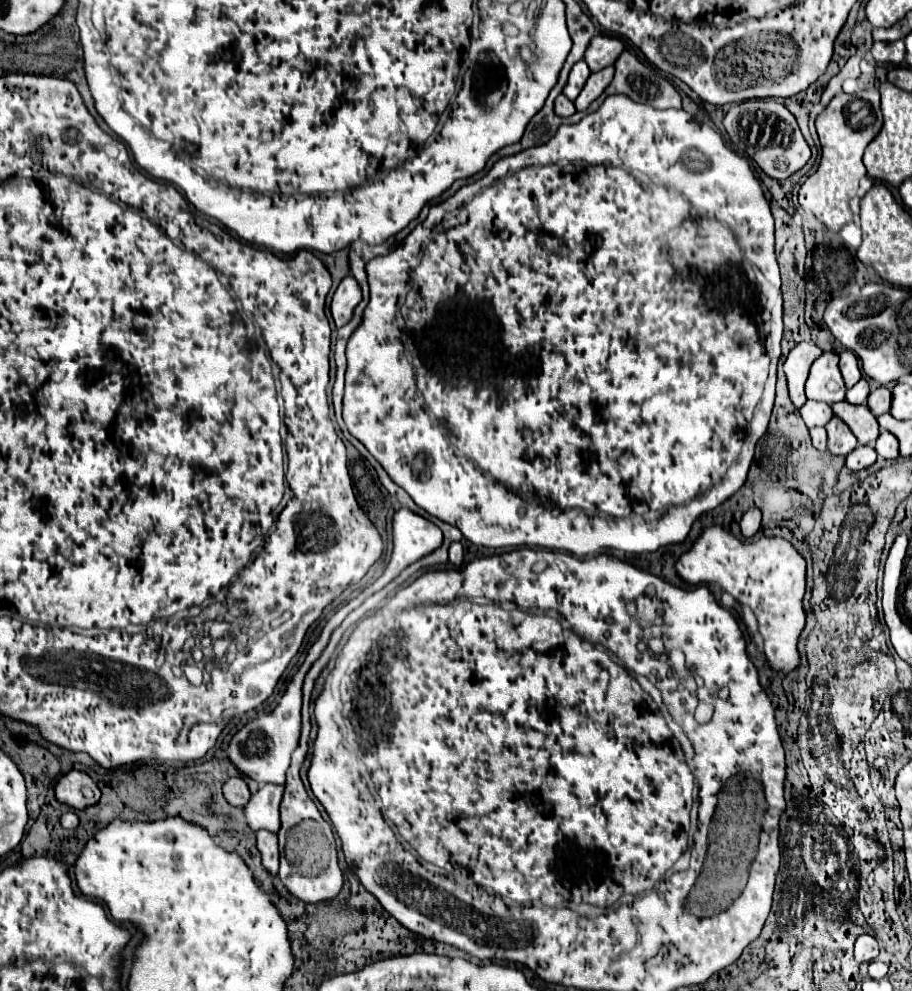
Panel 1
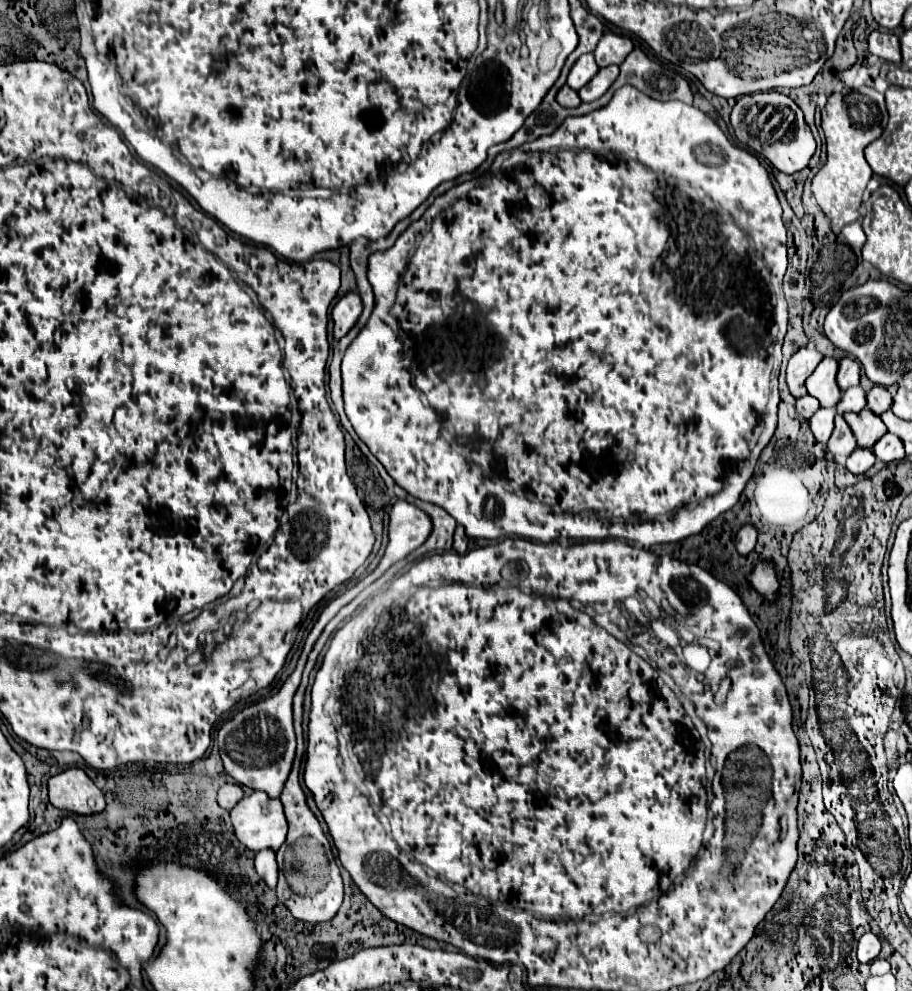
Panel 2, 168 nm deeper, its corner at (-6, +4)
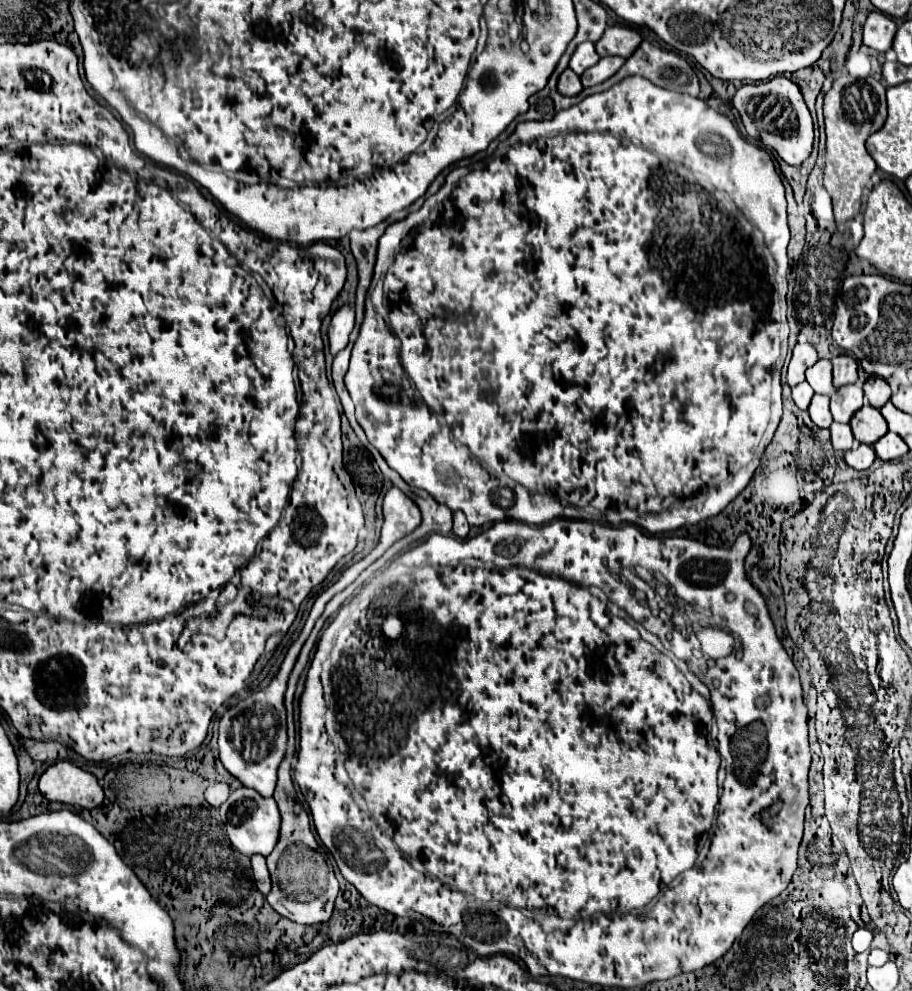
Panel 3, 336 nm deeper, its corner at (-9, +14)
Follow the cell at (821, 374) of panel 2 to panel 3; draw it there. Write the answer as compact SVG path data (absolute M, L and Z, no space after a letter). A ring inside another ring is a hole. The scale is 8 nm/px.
M820 359L814 363L814 367L810 367L806 371L806 381L810 383L810 387L814 389L814 393L824 393L824 395L830 395L836 391L834 383L832 383L832 365L828 359Z

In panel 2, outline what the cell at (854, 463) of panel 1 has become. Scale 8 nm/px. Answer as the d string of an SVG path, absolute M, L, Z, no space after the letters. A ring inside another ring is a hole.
M857 447L855 453L851 453L849 459L847 459L847 469L849 469L851 473L859 475L859 473L865 473L867 469L871 469L873 463L875 463L875 455L873 455L873 451Z

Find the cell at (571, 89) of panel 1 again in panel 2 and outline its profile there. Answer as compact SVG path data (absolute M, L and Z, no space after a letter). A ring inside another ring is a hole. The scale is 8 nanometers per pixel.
M585 53L577 59L577 63L571 67L569 77L567 77L567 85L575 91L579 91L583 85L587 85L595 75L597 75L599 67L593 59L593 53Z

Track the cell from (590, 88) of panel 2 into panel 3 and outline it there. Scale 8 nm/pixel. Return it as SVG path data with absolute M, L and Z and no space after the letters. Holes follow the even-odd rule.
M604 57L604 59L600 59L594 67L590 67L590 69L586 69L586 73L582 73L582 85L584 87L592 87L592 85L598 85L598 83L602 83L602 81L606 81L606 79L610 79L622 65L624 65L624 61L626 59L622 59L622 57Z

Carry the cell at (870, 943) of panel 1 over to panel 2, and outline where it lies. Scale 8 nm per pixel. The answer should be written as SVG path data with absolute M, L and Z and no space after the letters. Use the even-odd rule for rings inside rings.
M865 933L857 943L857 959L859 959L859 963L871 963L873 959L877 959L879 951L881 951L881 943L873 933Z

